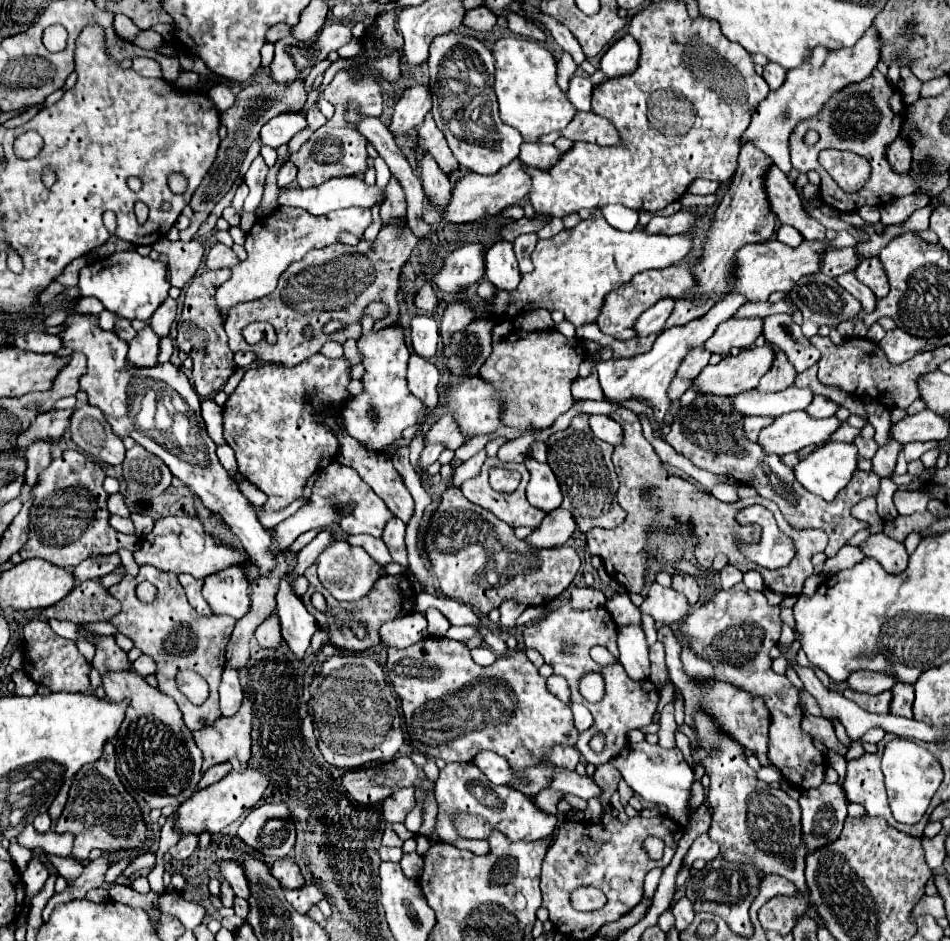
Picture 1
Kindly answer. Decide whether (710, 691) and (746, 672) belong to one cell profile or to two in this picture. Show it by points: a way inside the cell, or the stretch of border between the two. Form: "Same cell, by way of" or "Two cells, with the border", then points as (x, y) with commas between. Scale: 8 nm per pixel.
Two cells, with the border (716, 681), (738, 686), (755, 696), (764, 698), (765, 704), (768, 706), (769, 712), (771, 712), (769, 751)

